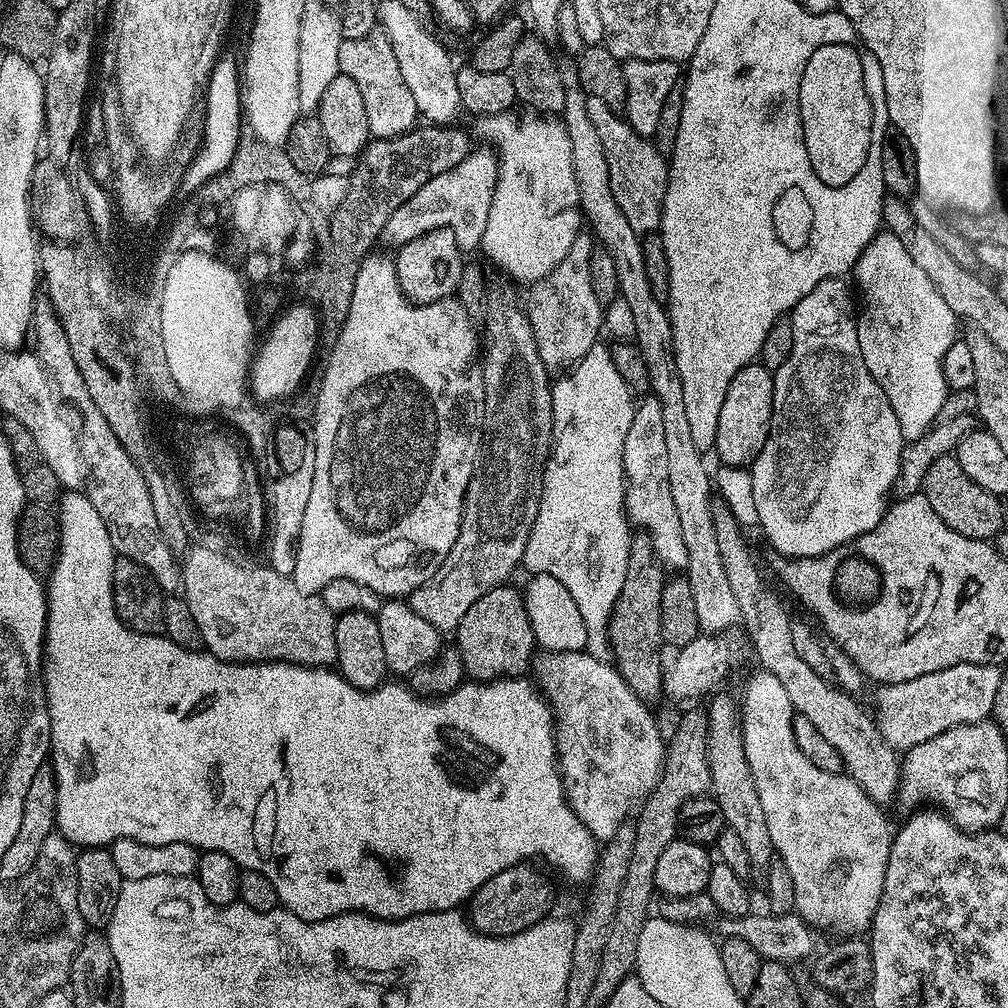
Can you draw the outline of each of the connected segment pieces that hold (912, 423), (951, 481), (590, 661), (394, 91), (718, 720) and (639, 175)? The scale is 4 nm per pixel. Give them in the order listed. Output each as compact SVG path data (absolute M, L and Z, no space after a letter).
M889 230L877 232L876 237L866 246L866 250L862 250L854 269L855 276L857 284L855 287L858 292L860 287L860 292L864 295L862 315L856 322L858 346L864 365L886 394L898 418L905 441L917 440L937 423L941 415L939 412L944 408L944 399L950 395L950 389L943 374L943 358L950 350L951 344L958 339L958 333L956 333L958 317L947 306L934 282L914 262L899 238Z
M955 455L940 456L930 470L926 470L922 494L934 506L934 512L950 530L958 530L958 534L966 534L966 538L991 541L999 537L1004 524L1004 508L1001 497L992 492L982 490L978 482L974 482L960 469Z
M587 650L582 651L582 652L548 652L547 654L544 654L544 657L542 657L540 661L539 660L540 660L540 657L539 659L535 661L535 664L534 664L534 672L536 668L536 676L537 676L537 677L535 676L535 679L539 681L539 684L538 684L539 691L542 693L544 699L548 701L554 713L554 727L556 729L556 759L558 761L558 767L560 770L560 779L563 780L564 782L564 795L567 796L568 798L568 805L572 807L576 817L579 818L586 827L588 827L588 829L590 830L590 834L596 837L597 841L607 842L614 838L614 834L618 834L618 830L620 828L625 827L627 820L624 820L624 819L627 818L628 811L630 811L632 807L633 809L635 809L637 806L642 805L644 800L647 799L648 795L650 795L650 793L658 786L660 776L663 775L664 773L665 751L666 751L665 737L664 738L660 737L660 728L658 725L656 725L656 720L654 717L652 717L651 710L648 709L646 705L644 705L647 703L645 703L645 701L641 699L641 697L637 696L636 691L632 689L631 686L629 686L621 678L621 676L619 676L618 674L612 674L612 676L595 676L594 673L588 672L588 668L600 668L602 661L600 661L598 658L594 658L593 656L591 656L591 654L589 654Z
M373 34L353 40L341 39L338 66L341 76L354 78L362 94L362 102L366 102L368 131L375 139L389 140L392 136L412 131L418 120L414 94L410 94L410 86L406 86L402 70L398 70L398 58L394 58L394 46L387 35Z
M724 690L717 691L708 701L710 702L708 708L706 707L706 717L710 795L722 810L726 827L742 838L747 856L750 857L752 872L764 878L771 866L774 849L770 838L770 826L766 826L766 814L762 814L762 802L758 798L752 771L746 762L744 739L740 733L738 704L737 701L735 704Z
M588 96L584 105L590 114L590 122L594 122L594 130L598 130L598 138L602 138L602 150L606 154L606 166L610 170L610 190L614 194L614 202L626 216L626 222L638 234L652 234L660 227L660 215L664 205L664 195L668 185L668 160L659 152L651 139L643 140L632 129L633 125L625 120L617 109L606 106L602 98Z

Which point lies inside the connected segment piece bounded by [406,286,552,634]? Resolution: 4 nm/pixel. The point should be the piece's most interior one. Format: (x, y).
(500, 506)

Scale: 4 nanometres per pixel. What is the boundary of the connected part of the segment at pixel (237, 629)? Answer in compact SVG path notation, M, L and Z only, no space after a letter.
M193 552L188 562L189 608L200 631L203 647L220 660L230 664L305 664L308 668L328 668L336 664L336 616L319 595L307 596L294 586L290 576L278 574L274 569L247 568L240 560L226 561L212 552Z

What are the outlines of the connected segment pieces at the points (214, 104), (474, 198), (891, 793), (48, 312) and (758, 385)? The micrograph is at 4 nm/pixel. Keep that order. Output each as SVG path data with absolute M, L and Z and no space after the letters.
M213 74L210 78L206 99L210 102L210 111L205 114L198 153L186 168L181 178L179 193L191 196L214 176L219 176L232 164L240 145L244 128L243 104L240 90L242 82L230 74Z
M484 148L477 152L476 149L469 151L468 156L454 166L454 170L446 170L446 174L438 174L438 178L430 178L418 194L406 198L406 202L390 214L382 233L383 239L388 239L392 246L399 246L414 238L422 238L422 234L435 228L450 228L456 233L456 240L465 253L471 254L475 248L477 251L484 242L486 218L490 218L500 169L495 151Z
M720 516L720 532L716 533L717 543L722 553L724 569L730 587L738 600L741 609L743 627L752 640L761 669L782 683L786 694L790 696L793 711L809 719L818 728L818 734L830 742L839 752L841 765L847 775L876 804L886 806L895 801L900 786L900 758L876 726L873 717L862 712L853 695L842 688L826 684L822 676L810 669L808 664L798 656L792 642L789 617L781 602L766 588L762 576L754 564L754 560L742 536L742 525L730 516Z
M46 298L37 299L34 305L32 328L34 340L36 336L36 355L44 363L44 369L51 375L60 395L80 413L80 449L90 473L90 499L98 514L102 514L102 522L106 522L112 551L117 557L125 556L138 561L156 581L161 592L175 593L174 586L180 581L180 566L174 554L170 554L170 546L158 526L158 518L154 518L154 502L150 502L146 478L110 428L110 422L106 422L102 416L102 410L98 410L90 398L86 382L78 370L78 362L74 362L74 354L70 352L70 338L66 338L66 330L60 325L52 303Z
M760 362L747 364L730 382L722 410L718 413L718 438L715 455L720 455L719 463L729 468L743 468L751 465L768 437L772 403L774 402L774 372Z

